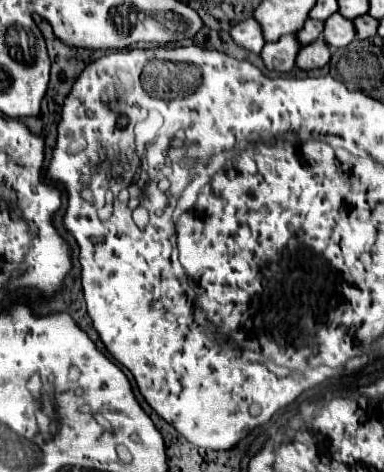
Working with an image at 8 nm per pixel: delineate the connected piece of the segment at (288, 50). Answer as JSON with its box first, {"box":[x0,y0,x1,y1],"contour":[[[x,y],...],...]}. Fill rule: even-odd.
{"box":[260,35,300,73],"contour":[[[282,35],[282,39],[274,43],[266,43],[260,57],[268,71],[276,73],[288,73],[294,69],[294,59],[298,55],[300,43],[294,39],[294,35]]]}

